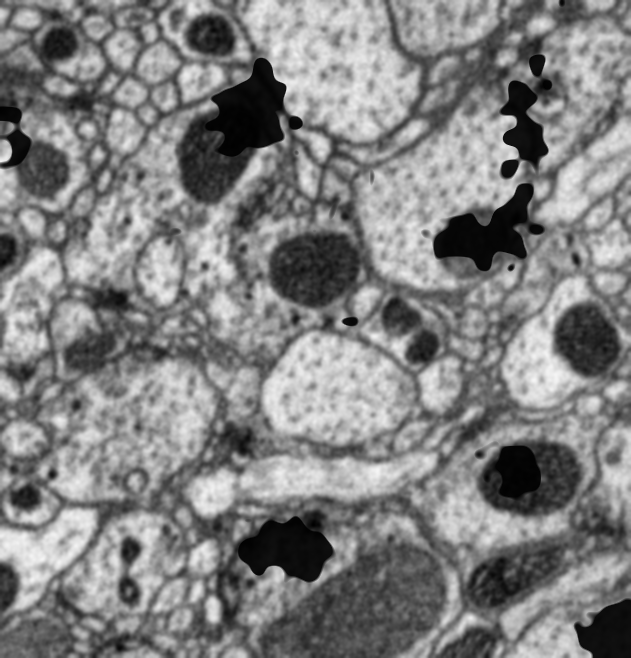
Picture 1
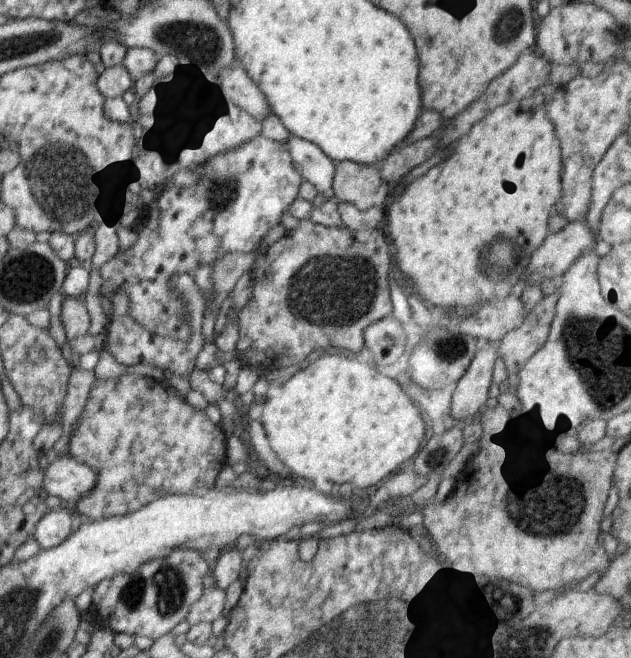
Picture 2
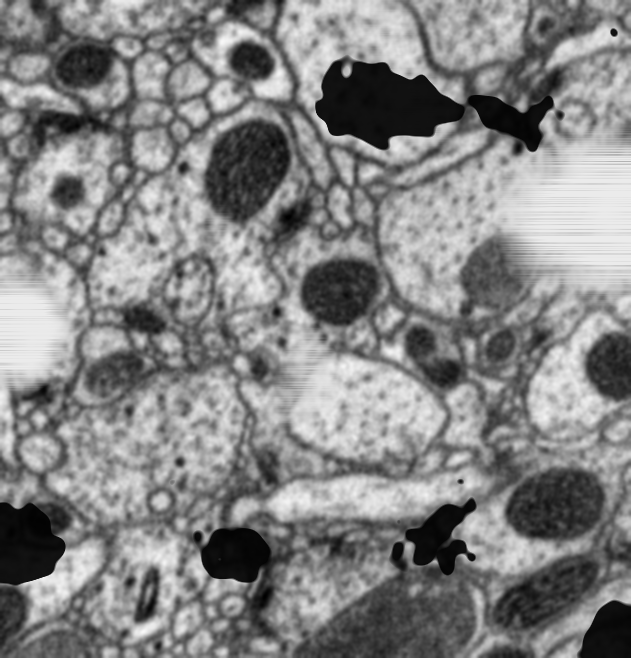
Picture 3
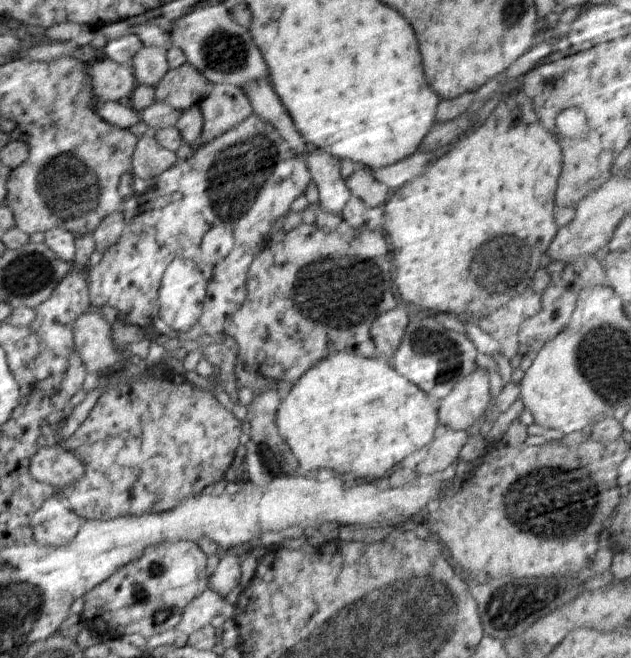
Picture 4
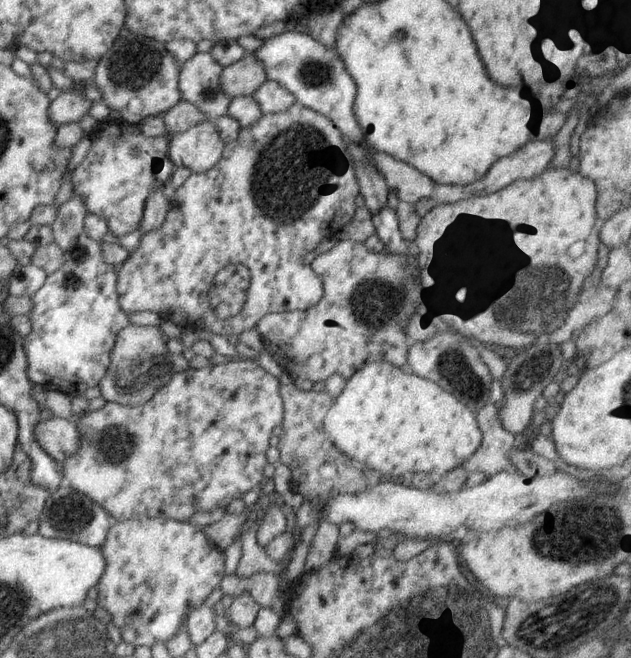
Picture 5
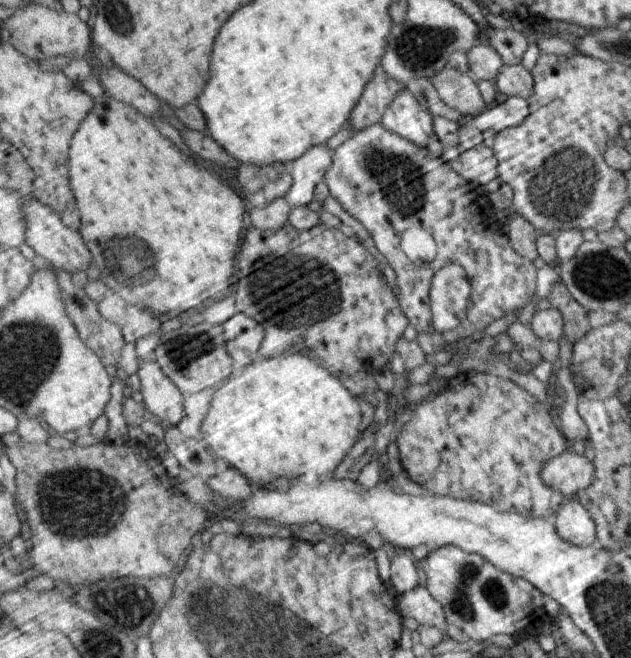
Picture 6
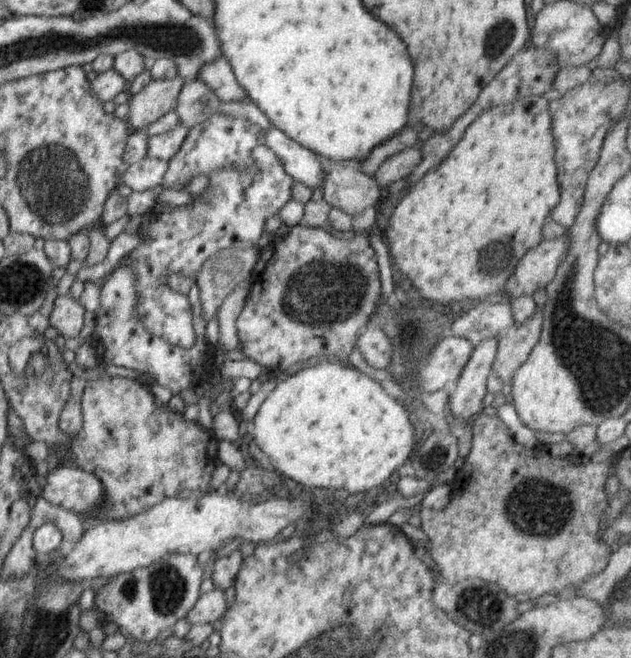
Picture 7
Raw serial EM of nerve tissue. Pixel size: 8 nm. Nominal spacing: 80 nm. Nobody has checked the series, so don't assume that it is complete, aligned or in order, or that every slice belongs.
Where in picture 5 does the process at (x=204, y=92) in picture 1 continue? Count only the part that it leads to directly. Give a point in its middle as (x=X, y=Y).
(x=273, y=98)

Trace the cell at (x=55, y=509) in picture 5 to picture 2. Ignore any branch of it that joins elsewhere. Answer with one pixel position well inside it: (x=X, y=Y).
(x=52, y=531)

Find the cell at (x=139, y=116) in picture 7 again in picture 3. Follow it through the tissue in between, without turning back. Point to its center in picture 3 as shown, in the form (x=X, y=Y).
(x=190, y=80)

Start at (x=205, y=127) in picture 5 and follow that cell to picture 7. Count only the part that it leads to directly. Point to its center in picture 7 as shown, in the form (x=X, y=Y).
(x=148, y=173)

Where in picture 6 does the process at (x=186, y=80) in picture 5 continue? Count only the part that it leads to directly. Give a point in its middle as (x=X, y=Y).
(x=484, y=63)

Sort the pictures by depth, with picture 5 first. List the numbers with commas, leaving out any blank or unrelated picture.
5, 3, 1, 4, 6, 2, 7

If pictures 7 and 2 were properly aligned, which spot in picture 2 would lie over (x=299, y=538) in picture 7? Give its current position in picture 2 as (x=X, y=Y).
(x=303, y=535)

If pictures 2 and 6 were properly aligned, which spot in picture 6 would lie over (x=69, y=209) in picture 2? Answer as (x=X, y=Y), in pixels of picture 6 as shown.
(x=561, y=209)

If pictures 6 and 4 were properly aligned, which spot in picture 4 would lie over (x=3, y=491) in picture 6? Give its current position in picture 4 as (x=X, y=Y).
(x=627, y=491)

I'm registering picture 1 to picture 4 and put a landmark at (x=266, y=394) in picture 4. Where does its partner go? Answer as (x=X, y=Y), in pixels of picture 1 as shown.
(x=241, y=372)

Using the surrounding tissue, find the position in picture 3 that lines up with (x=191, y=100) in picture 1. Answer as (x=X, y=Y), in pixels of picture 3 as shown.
(x=218, y=121)

